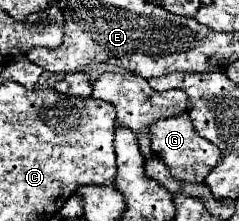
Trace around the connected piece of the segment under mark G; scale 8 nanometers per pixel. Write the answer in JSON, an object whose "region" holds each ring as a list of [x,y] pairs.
{"region":[[[187,112],[177,114],[175,118],[161,118],[159,122],[151,124],[149,130],[149,140],[151,140],[151,150],[157,158],[161,158],[171,176],[177,178],[179,182],[197,182],[201,184],[205,176],[215,168],[215,164],[221,160],[221,150],[213,146],[213,142],[201,138],[193,128],[192,121]]]}

